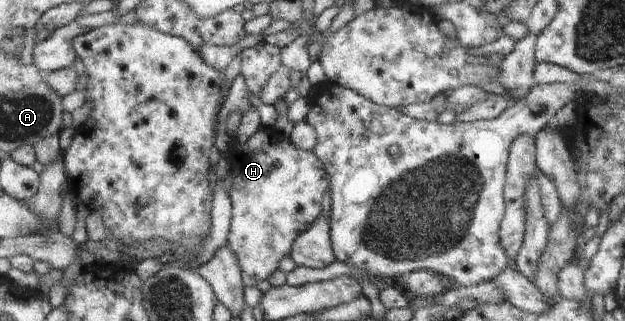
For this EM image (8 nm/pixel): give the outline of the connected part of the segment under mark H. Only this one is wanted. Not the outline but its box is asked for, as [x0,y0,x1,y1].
[223,127,330,287]

